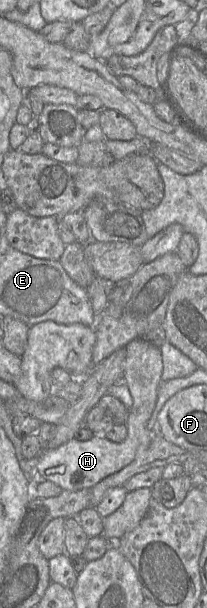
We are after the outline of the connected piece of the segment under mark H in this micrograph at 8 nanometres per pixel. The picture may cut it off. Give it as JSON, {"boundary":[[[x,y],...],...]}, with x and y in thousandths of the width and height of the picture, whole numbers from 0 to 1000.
{"boundary":[[[681,556],[623,563],[604,569],[604,577],[599,625],[643,655],[643,666],[614,684],[609,722],[585,729],[556,729],[498,715],[459,715],[425,725],[353,720],[271,738],[208,740],[159,760],[179,791],[227,789],[329,808],[440,804],[517,783],[618,766],[715,738],[739,712],[715,707],[710,697],[754,664],[763,638],[783,630],[783,582],[768,569]]]}

